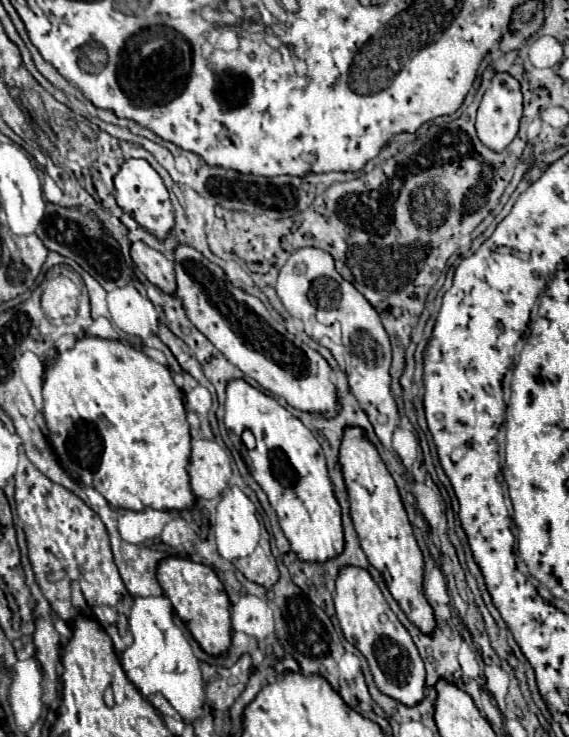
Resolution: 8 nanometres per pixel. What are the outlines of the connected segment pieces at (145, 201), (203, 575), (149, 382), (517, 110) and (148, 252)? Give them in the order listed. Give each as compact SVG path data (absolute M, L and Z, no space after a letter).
M127 158L119 172L113 178L115 182L115 200L127 212L131 218L135 218L145 230L155 234L157 238L165 238L173 224L175 224L175 212L169 200L169 192L161 180L161 176L151 168L151 164L143 158Z
M167 556L157 566L157 580L165 596L171 600L177 616L185 622L197 644L211 656L225 654L231 646L231 602L215 570L189 558Z
M83 336L73 348L57 352L53 366L43 374L43 418L47 438L57 452L61 466L77 474L85 486L101 492L111 506L129 510L193 508L195 496L187 474L191 436L185 418L183 392L175 386L171 372L141 350L119 340Z
M497 72L491 80L489 90L483 94L483 100L477 110L477 136L491 150L505 150L511 140L517 136L519 120L523 110L523 96L519 82L509 72Z
M135 242L131 246L131 258L135 266L147 276L149 282L153 282L157 288L161 288L165 294L175 294L175 270L173 264L157 250L149 248L143 242Z

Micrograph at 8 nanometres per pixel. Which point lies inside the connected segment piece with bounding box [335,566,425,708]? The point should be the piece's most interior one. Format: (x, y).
(367, 622)

